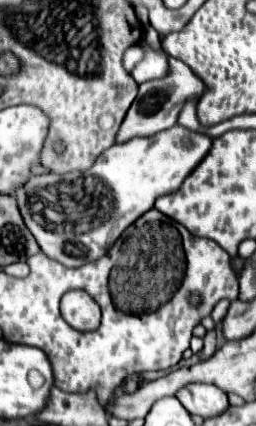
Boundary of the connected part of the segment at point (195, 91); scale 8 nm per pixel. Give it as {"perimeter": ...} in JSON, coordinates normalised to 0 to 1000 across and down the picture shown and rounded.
{"perimeter":[[[664,136],[664,169],[641,183],[578,188],[539,202],[539,225],[516,239],[469,296],[453,333],[492,333],[523,319],[602,319],[609,310],[672,300],[695,286],[695,268],[711,249],[742,235],[781,235],[797,216],[805,216],[805,197],[742,164],[742,155],[727,155],[711,141]]]}

